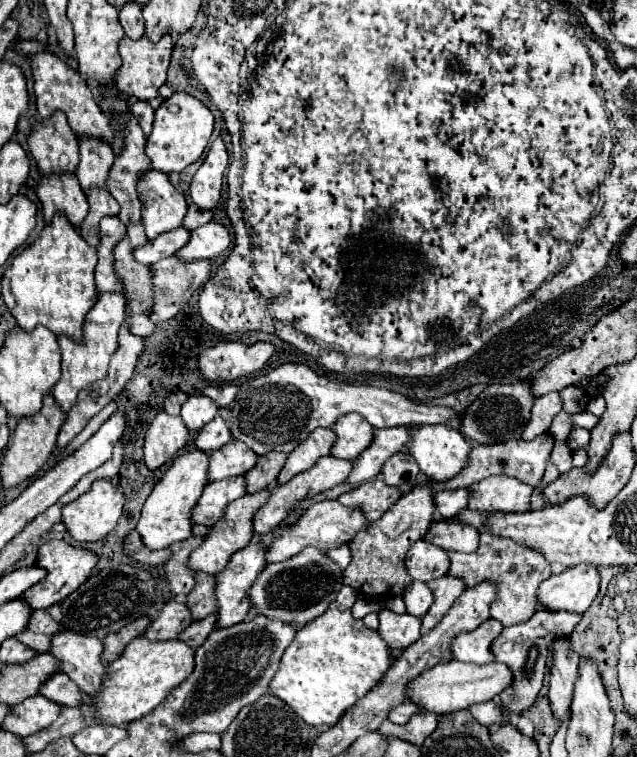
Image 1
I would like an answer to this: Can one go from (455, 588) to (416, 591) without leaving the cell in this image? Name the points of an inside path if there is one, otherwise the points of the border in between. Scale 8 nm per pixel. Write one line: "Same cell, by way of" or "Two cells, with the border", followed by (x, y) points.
Two cells, with the border (421, 618), (426, 615), (431, 604), (434, 603), (434, 596), (431, 594), (427, 584)

